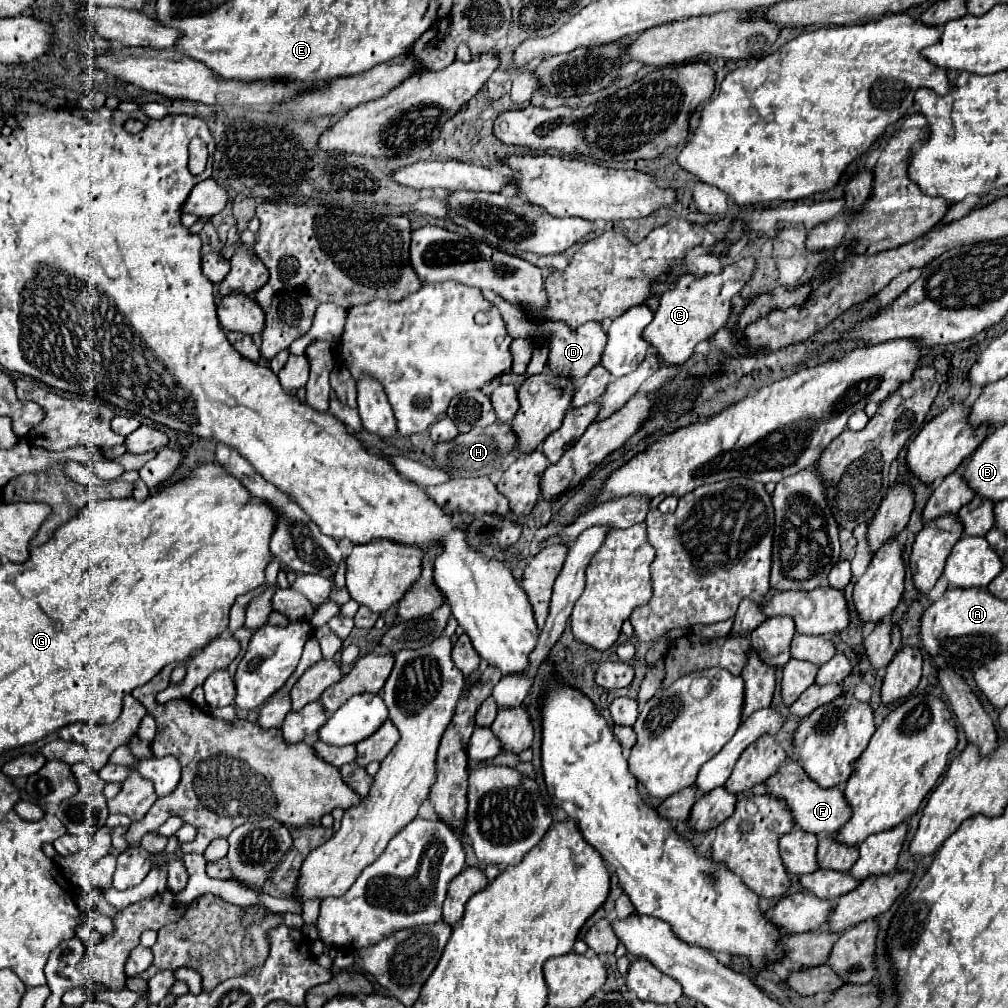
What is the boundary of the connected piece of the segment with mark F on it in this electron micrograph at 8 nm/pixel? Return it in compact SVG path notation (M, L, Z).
M785 760L779 766L779 770L773 776L767 778L765 786L767 786L769 796L785 800L785 804L787 804L791 816L793 816L795 826L799 826L799 828L803 828L807 832L813 832L817 836L821 836L821 834L831 836L851 816L851 812L847 808L847 802L843 800L843 792L839 788L827 788L827 790L819 788L817 784L813 784L813 780L797 764L789 762L789 760Z

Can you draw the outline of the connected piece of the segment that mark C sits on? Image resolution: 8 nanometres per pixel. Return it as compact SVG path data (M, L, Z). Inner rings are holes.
M747 256L733 266L723 268L719 274L707 274L701 278L695 278L693 274L681 274L673 288L661 296L655 318L645 328L643 338L657 350L665 364L683 364L699 342L707 340L727 324L731 316L731 300L751 280L755 268L757 260Z

